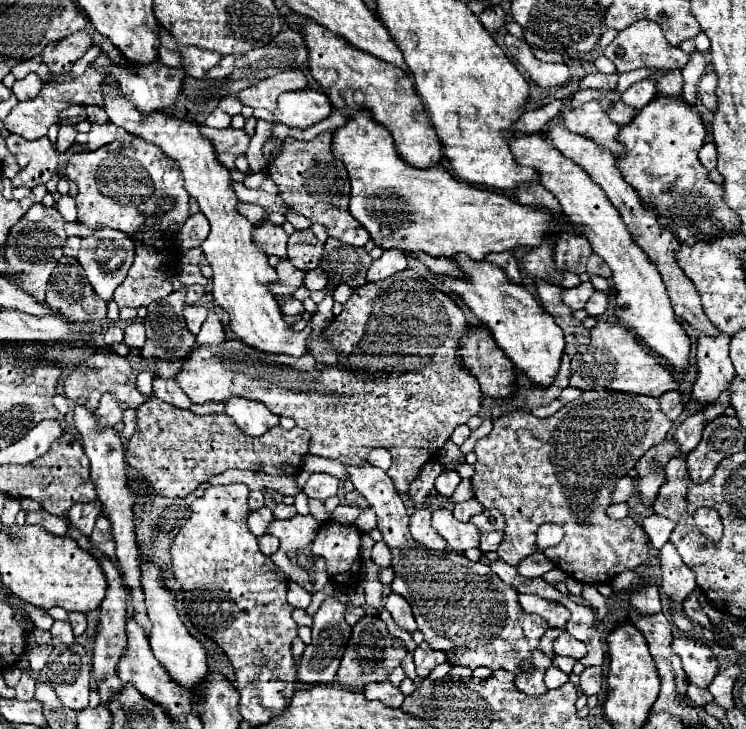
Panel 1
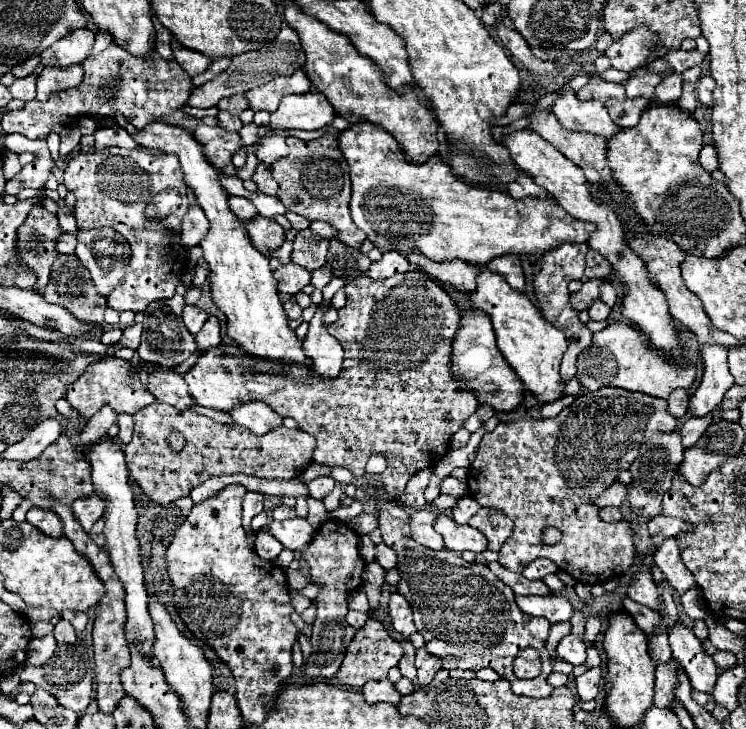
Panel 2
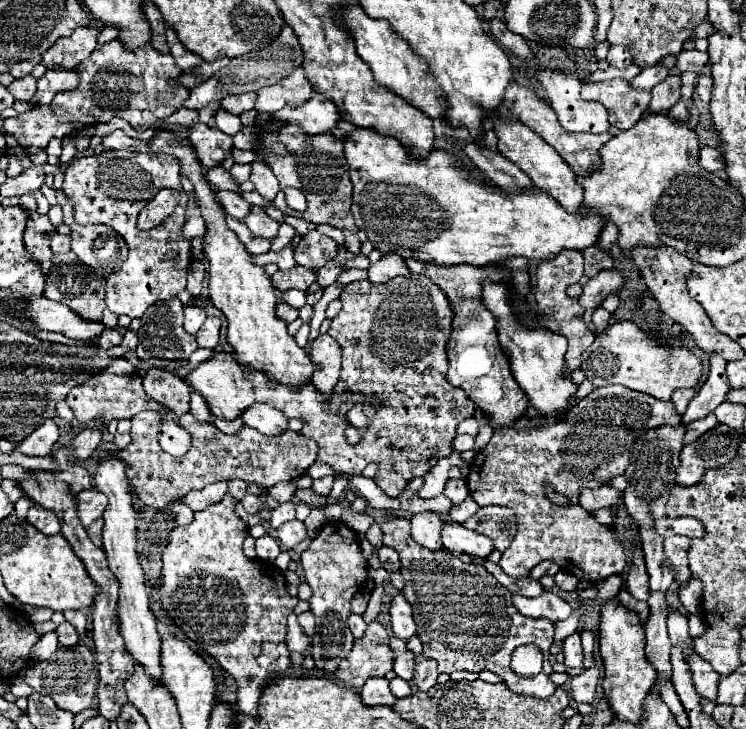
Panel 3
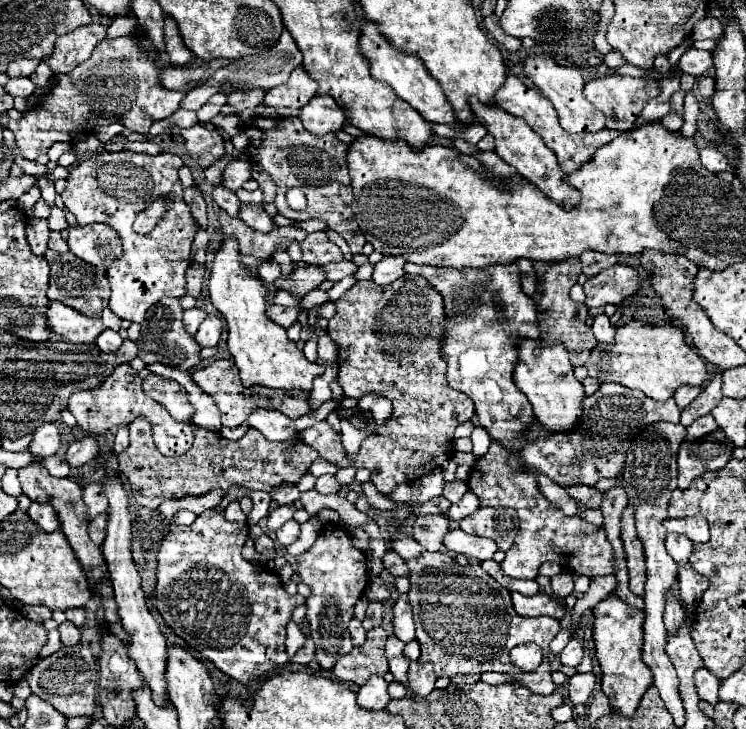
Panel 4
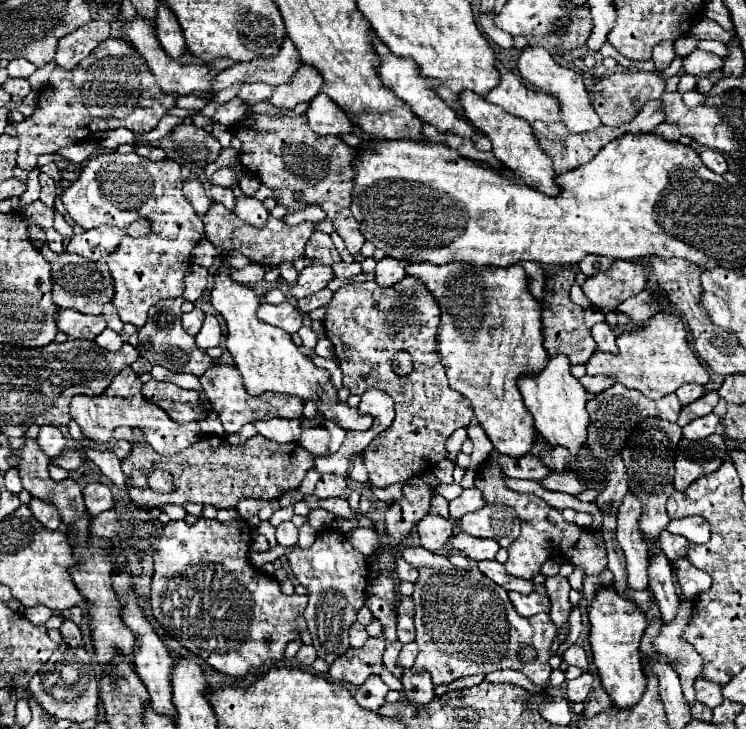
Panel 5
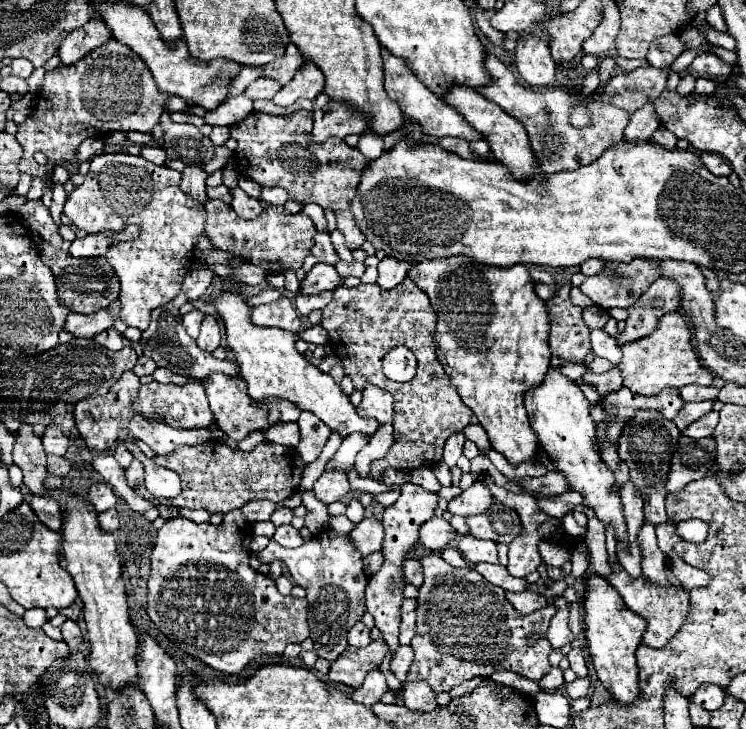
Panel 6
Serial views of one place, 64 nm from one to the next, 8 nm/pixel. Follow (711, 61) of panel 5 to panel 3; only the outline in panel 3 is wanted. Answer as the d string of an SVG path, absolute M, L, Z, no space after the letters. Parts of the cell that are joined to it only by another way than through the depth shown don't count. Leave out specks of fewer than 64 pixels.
M682 50L678 54L676 70L678 72L696 72L700 74L702 68L708 64L708 52L698 52L698 50Z

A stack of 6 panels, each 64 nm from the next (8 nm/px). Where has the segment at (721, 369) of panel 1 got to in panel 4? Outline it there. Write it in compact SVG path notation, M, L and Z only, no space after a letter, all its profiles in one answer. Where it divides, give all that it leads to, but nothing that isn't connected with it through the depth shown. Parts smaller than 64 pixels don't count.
M718 372L712 382L700 392L700 396L688 406L682 410L682 418L680 418L680 424L682 426L690 426L696 418L704 416L704 414L710 414L718 402L722 398L722 374Z

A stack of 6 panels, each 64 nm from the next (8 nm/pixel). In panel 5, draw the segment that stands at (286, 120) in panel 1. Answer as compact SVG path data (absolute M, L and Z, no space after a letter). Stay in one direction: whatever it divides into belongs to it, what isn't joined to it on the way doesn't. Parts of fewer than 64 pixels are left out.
M322 92L310 102L306 118L308 118L310 128L318 136L328 136L328 134L342 136L342 134L350 134L354 130L354 124L346 116L346 112Z

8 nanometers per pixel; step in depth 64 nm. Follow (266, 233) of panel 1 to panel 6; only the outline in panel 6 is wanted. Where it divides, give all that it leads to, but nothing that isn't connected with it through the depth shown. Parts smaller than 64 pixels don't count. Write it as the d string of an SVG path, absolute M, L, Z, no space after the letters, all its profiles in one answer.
M240 186L232 188L230 192L232 192L232 208L234 208L234 212L236 212L240 218L252 220L252 218L256 218L256 216L262 214L264 208L260 206L260 202L254 200L254 198L250 198Z

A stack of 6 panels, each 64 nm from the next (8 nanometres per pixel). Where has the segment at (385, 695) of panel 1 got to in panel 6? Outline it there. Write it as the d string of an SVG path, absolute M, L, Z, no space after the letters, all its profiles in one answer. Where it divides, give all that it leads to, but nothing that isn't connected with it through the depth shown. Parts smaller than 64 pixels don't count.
M376 668L376 672L368 672L368 676L364 678L364 684L362 684L358 690L354 690L352 700L370 708L372 704L380 702L380 696L382 696L386 690L388 690L386 678L382 676L382 670Z

